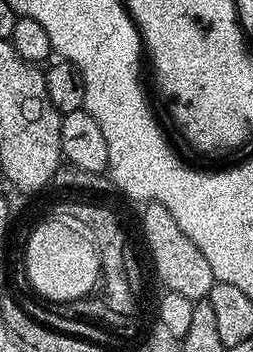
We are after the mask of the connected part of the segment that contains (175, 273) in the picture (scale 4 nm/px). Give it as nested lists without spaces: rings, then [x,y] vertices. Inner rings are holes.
[[[149,203],[144,209],[141,229],[145,232],[145,245],[149,248],[149,257],[153,260],[158,279],[165,284],[164,288],[170,293],[187,295],[187,299],[194,302],[206,300],[215,280],[206,257],[199,252],[199,247],[195,247],[195,243],[191,243],[191,239],[187,239],[187,235],[183,235],[179,223],[175,223],[167,207]]]

